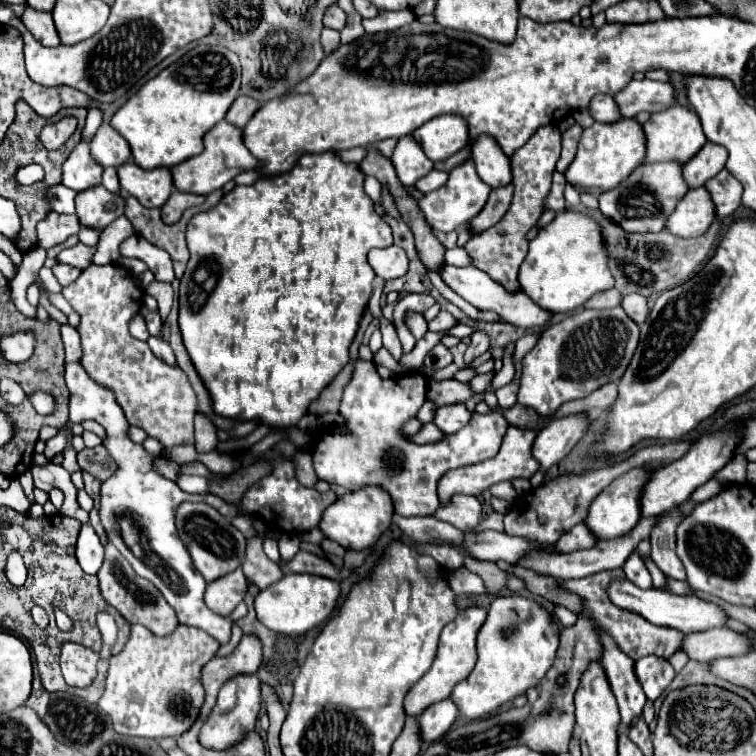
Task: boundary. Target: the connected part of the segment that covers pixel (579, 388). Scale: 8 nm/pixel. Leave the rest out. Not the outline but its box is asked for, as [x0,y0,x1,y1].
[517,307,639,415]

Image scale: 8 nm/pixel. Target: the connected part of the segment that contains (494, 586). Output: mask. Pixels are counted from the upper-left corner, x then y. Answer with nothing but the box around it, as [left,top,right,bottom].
[465,559,509,595]

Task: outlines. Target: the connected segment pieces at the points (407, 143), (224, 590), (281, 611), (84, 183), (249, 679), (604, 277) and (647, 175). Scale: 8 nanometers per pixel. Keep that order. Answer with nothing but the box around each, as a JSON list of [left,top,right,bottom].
[[391,135,433,187],[205,569,247,617],[255,575,339,635],[63,141,103,191],[199,675,261,749],[521,211,613,313],[599,163,687,233]]

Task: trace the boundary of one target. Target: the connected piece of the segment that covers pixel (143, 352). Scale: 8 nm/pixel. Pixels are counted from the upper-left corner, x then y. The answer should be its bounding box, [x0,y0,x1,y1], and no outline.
[63,265,197,449]

